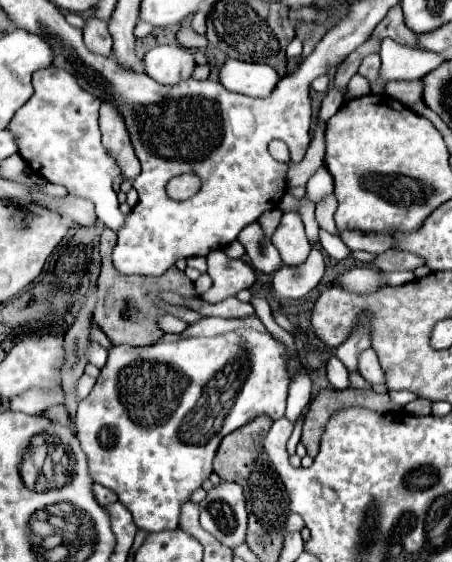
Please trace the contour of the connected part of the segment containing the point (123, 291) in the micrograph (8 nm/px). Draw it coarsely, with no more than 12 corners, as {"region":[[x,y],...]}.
{"region":[[116,234],[100,236],[94,322],[114,346],[150,346],[164,332],[160,290],[196,296],[194,282],[114,270]]}

